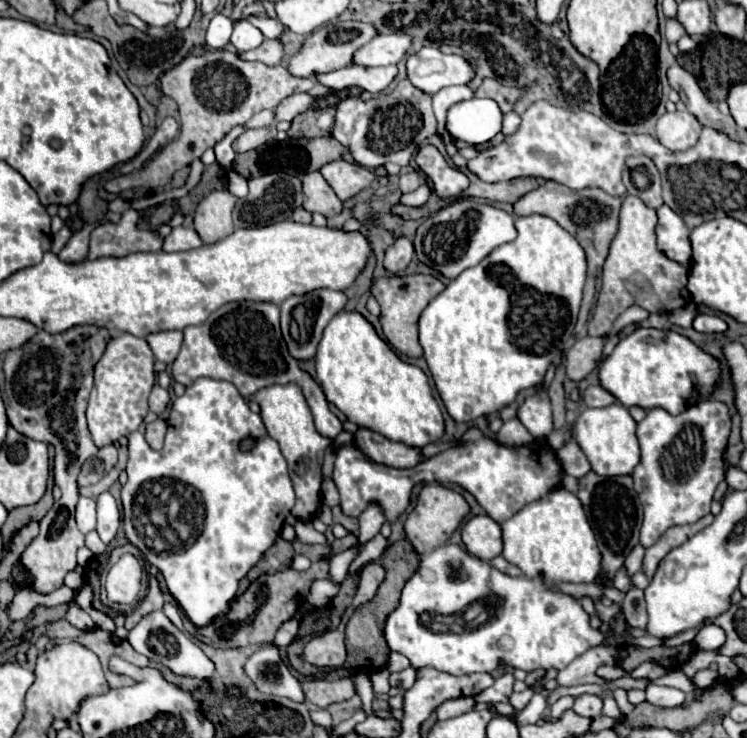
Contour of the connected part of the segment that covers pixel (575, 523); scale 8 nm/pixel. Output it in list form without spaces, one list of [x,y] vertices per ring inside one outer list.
[[[557,488],[545,498],[527,504],[521,512],[501,524],[503,558],[521,568],[529,578],[543,576],[547,582],[593,582],[601,570],[601,552],[579,498]]]

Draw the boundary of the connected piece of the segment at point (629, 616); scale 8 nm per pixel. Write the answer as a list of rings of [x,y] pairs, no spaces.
[[[631,588],[623,600],[623,612],[625,620],[633,628],[645,628],[647,624],[647,612],[645,612],[645,600],[643,600],[643,590]]]

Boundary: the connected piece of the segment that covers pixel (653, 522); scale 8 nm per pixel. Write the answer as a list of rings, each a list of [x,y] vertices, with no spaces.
[[[701,400],[691,404],[683,414],[673,416],[663,408],[647,410],[647,416],[637,424],[641,444],[641,462],[633,470],[635,490],[645,508],[641,528],[641,544],[647,548],[671,526],[697,522],[709,514],[713,492],[725,478],[723,452],[731,432],[729,408],[717,400]]]

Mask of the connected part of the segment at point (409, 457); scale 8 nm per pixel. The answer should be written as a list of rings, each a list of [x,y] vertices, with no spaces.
[[[357,428],[353,434],[355,446],[373,462],[393,466],[393,468],[413,468],[423,460],[419,448],[409,448],[401,442],[391,442],[385,436],[369,430]]]

